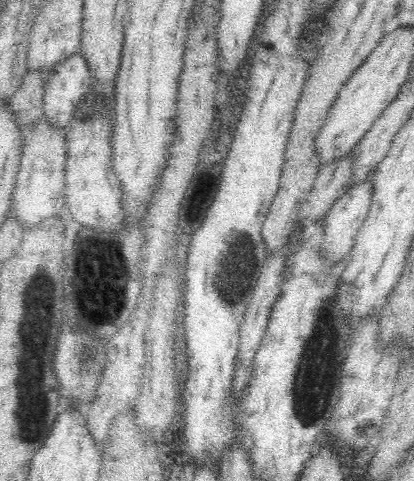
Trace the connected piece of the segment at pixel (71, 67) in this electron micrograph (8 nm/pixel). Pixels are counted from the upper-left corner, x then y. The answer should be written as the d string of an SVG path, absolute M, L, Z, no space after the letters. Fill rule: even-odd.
M76 51L45 74L44 118L64 130L88 91L92 78L81 51Z

